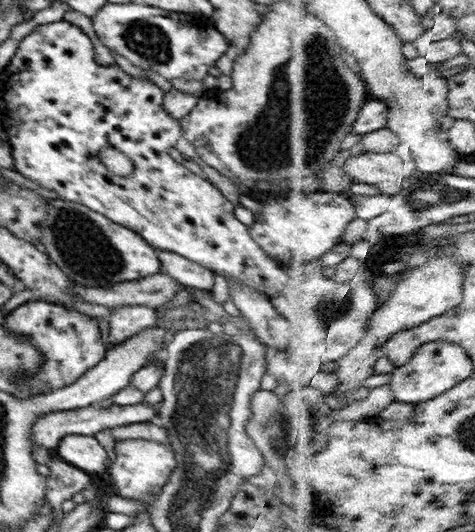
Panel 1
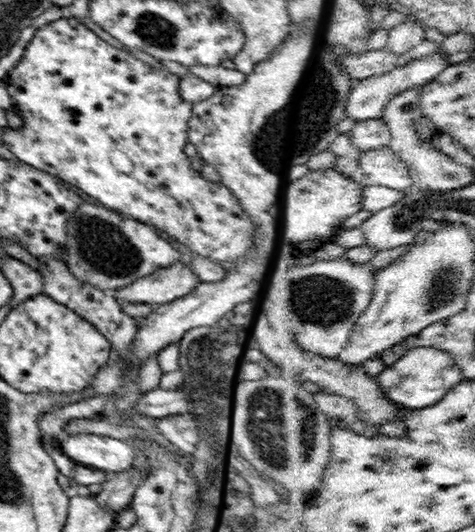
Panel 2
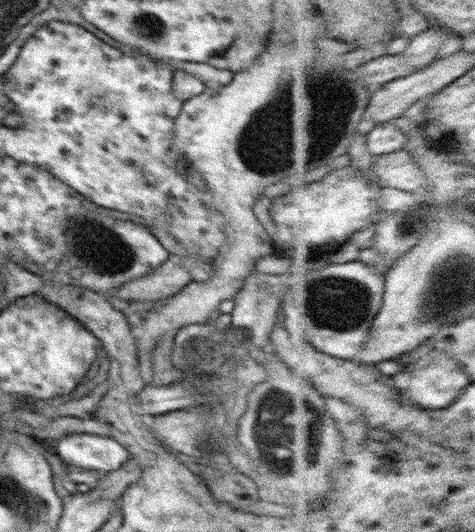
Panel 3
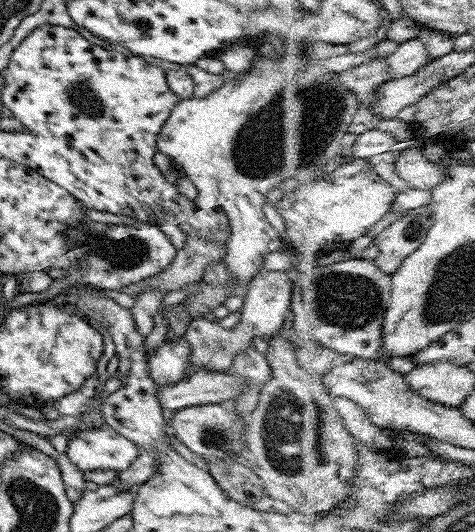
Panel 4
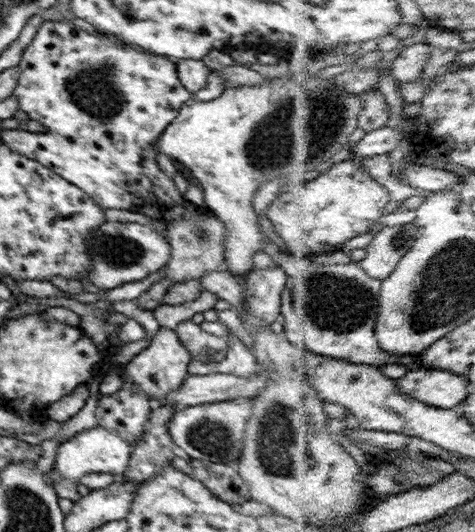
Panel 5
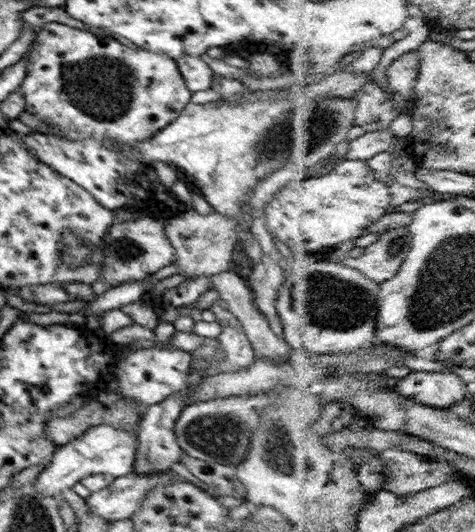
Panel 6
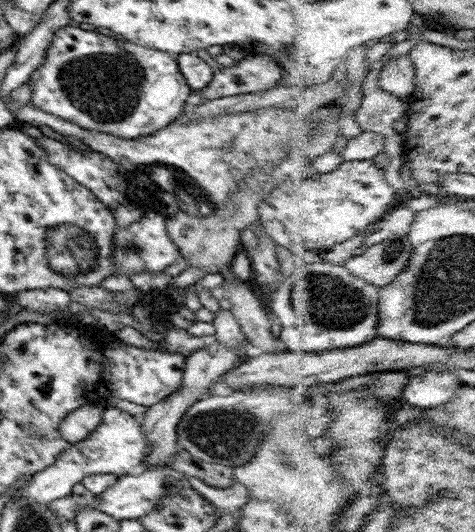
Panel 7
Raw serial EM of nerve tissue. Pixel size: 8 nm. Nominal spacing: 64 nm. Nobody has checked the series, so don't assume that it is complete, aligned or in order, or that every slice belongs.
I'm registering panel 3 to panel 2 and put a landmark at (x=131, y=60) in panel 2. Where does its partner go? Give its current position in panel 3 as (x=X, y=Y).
(x=125, y=59)

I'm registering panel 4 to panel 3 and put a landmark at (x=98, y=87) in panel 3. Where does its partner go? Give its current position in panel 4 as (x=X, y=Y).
(x=89, y=90)

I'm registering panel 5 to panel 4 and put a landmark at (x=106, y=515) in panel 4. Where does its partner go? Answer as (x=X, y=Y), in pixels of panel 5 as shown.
(x=97, y=518)

